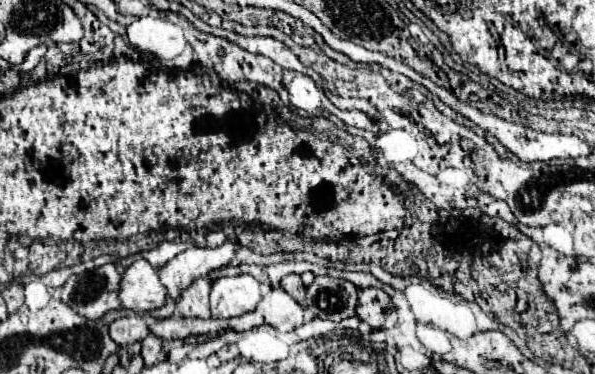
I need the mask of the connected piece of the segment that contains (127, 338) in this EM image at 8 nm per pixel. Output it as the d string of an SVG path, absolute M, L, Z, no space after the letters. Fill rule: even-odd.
M140 315L120 317L114 323L110 323L110 339L118 345L130 345L136 341L142 341L148 333L150 333L148 323Z

